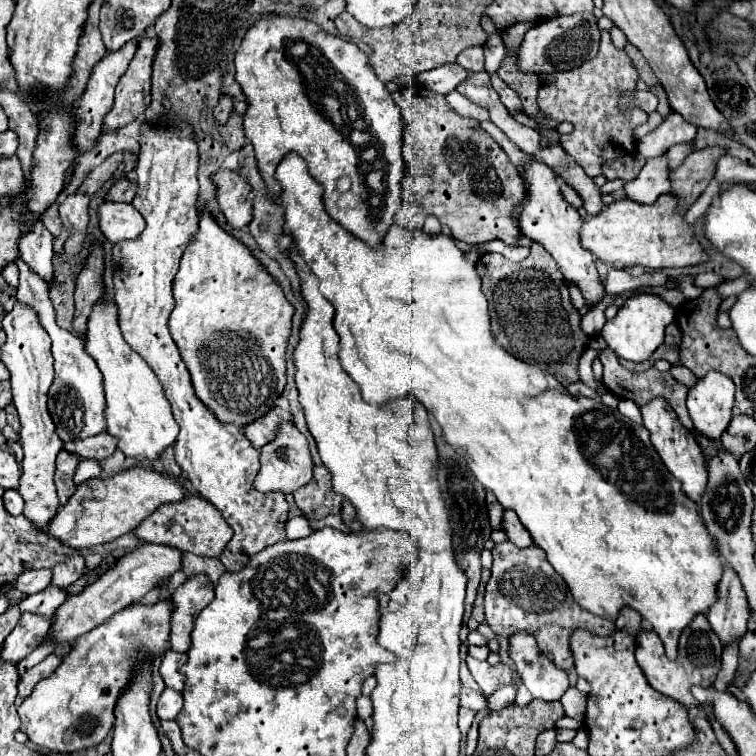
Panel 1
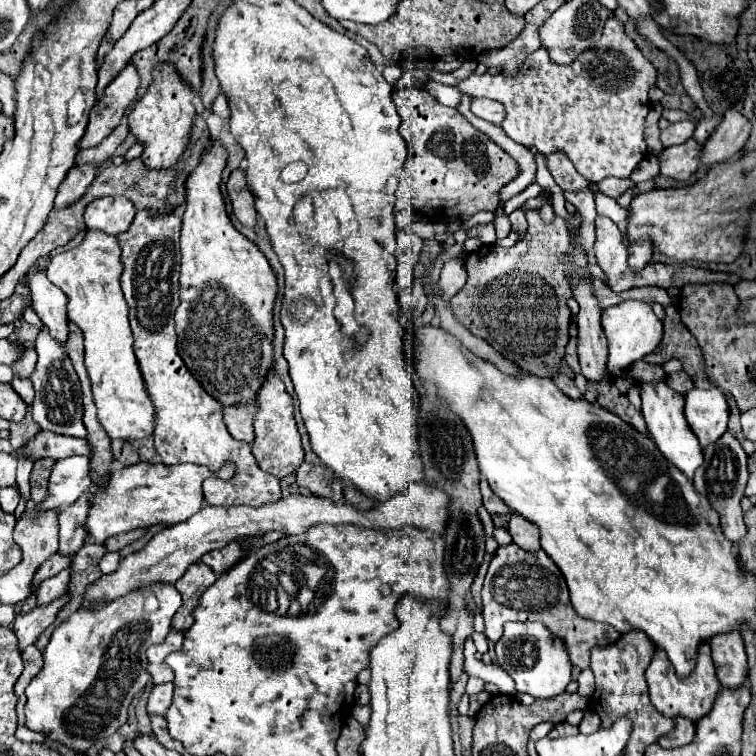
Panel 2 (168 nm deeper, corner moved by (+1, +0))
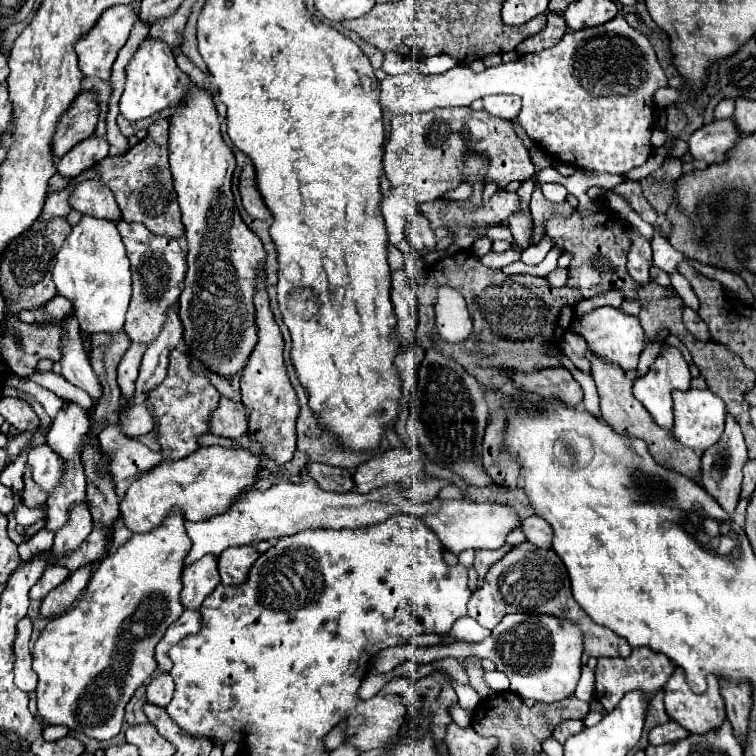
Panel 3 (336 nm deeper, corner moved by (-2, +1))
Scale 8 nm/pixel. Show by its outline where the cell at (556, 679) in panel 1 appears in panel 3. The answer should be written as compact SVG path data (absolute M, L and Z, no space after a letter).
M505 615L501 623L491 631L491 635L479 643L455 643L455 645L435 645L435 647L417 647L417 645L401 645L389 647L375 655L373 673L383 675L395 669L405 661L431 663L445 657L465 659L469 655L477 655L483 659L491 659L501 673L505 673L511 681L511 691L519 697L531 697L543 703L555 703L565 697L571 697L575 685L581 675L581 655L583 655L583 635L571 621L559 621L553 615Z

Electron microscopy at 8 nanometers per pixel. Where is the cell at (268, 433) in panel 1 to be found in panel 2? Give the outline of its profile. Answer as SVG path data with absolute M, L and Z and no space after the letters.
M236 404L236 406L224 406L224 424L232 438L240 442L252 442L254 430L252 430L252 418L256 414L256 404Z

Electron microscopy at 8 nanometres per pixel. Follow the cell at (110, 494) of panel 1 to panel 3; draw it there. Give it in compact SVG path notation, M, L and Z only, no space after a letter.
M219 445L203 447L197 453L185 457L183 461L161 461L159 465L155 465L151 471L143 473L141 477L137 477L129 485L125 497L119 503L121 523L133 533L147 533L147 531L155 529L157 525L161 525L163 519L171 513L181 513L185 521L203 521L205 517L211 517L215 513L223 513L233 503L233 499L247 485L251 485L255 481L257 467L259 467L259 457L255 457L247 449L235 451L235 449L227 449L227 447L219 447Z

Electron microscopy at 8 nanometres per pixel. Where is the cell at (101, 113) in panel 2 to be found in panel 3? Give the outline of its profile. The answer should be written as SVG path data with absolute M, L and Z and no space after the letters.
M89 89L83 91L71 109L61 117L57 133L53 137L53 153L55 157L63 157L71 151L77 143L85 141L87 137L95 135L95 127L99 121L99 101L97 91Z

